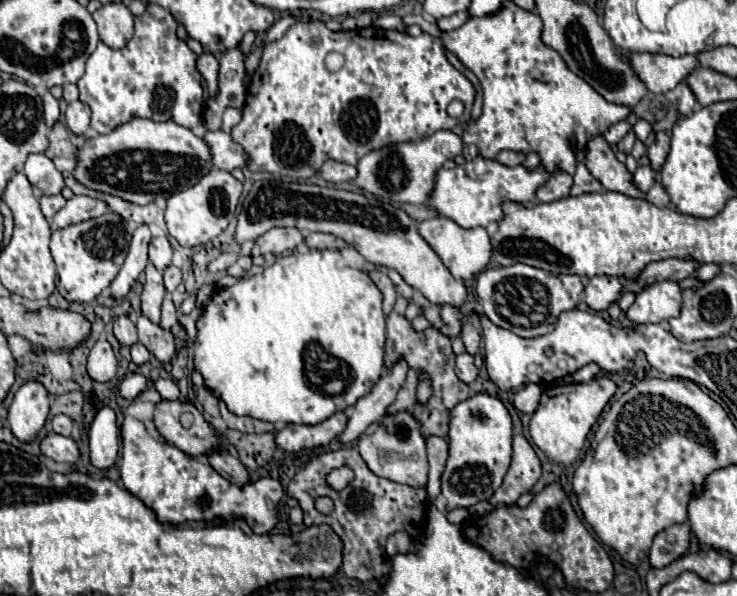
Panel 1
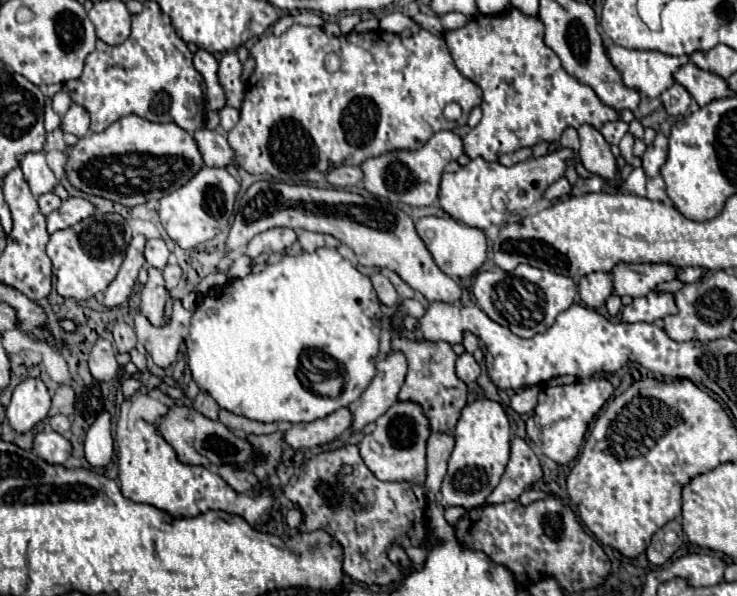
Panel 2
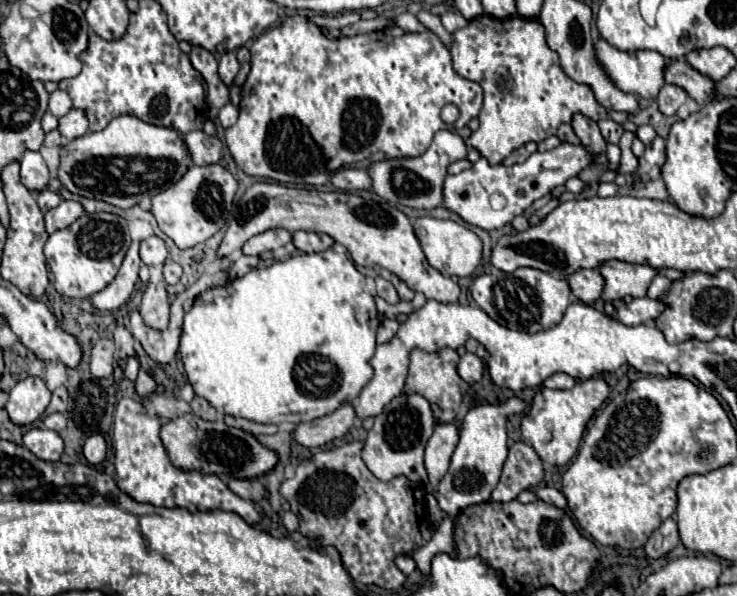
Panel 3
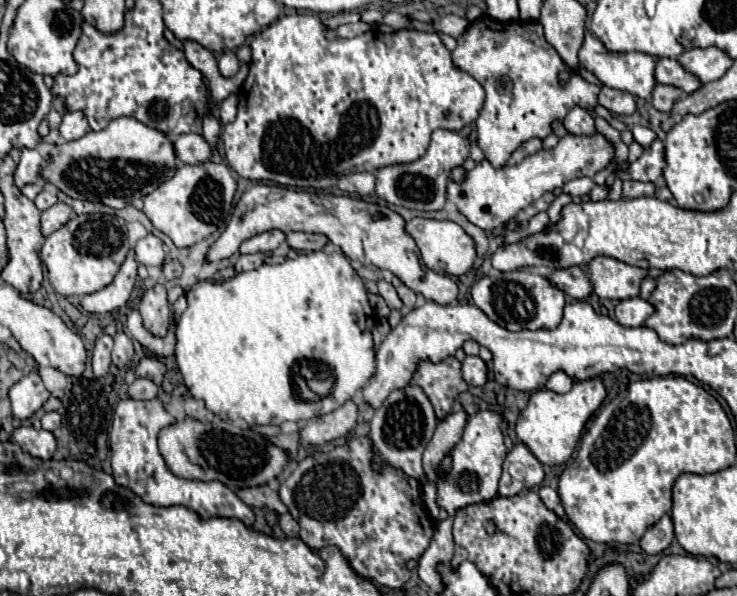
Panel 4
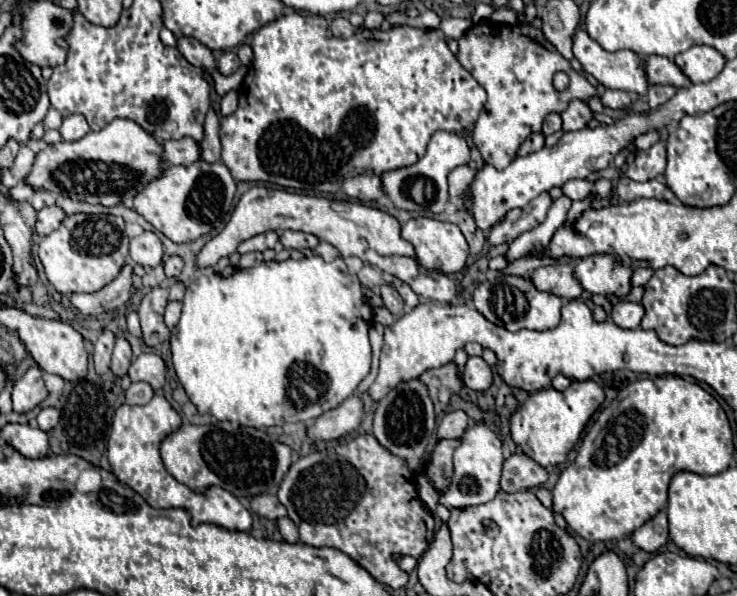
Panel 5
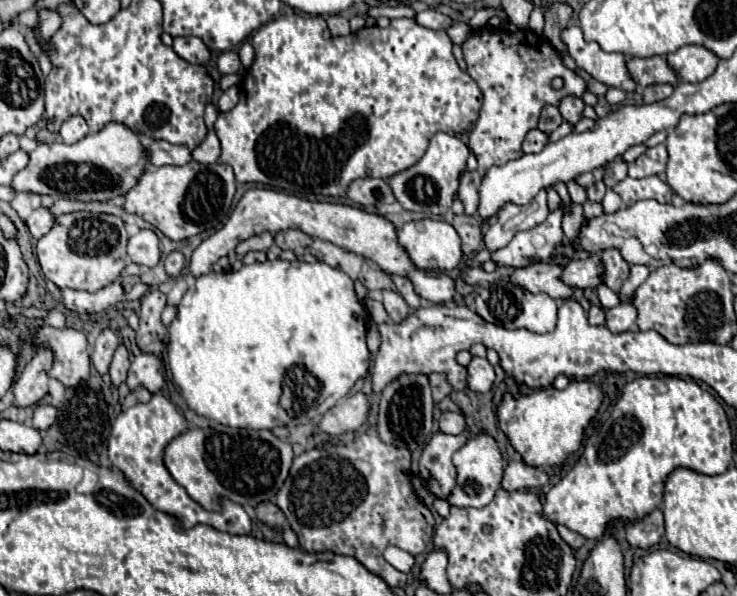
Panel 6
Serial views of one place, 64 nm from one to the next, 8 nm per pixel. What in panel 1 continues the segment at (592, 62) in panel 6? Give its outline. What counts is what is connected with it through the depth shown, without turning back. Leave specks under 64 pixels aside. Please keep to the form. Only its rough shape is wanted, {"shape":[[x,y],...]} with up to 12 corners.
{"shape":[[628,54],[654,94],[684,82],[700,60],[664,54]]}

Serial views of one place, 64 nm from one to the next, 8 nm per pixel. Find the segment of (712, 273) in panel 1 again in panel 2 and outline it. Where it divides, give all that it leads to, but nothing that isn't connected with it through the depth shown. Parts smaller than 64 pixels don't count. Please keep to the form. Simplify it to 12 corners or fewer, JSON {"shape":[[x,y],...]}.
{"shape":[[688,266],[678,272],[678,280],[696,282],[704,276],[704,268]]}

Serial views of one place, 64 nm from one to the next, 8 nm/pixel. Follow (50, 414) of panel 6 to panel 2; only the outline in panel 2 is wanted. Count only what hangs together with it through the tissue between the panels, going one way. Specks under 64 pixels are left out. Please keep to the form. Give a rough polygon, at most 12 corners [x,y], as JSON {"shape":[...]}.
{"shape":[[64,414],[50,416],[50,428],[58,434],[70,430],[70,420]]}

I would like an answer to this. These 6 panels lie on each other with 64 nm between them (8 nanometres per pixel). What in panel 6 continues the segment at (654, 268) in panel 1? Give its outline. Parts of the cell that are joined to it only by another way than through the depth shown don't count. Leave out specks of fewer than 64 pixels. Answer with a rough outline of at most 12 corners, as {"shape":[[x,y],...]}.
{"shape":[[600,256],[564,266],[562,280],[574,288],[598,288]]}

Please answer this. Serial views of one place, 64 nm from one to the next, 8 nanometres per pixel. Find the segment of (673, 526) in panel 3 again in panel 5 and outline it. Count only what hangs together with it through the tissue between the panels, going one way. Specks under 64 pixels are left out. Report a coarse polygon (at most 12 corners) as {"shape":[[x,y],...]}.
{"shape":[[666,512],[632,534],[644,552],[656,552],[670,540]]}

